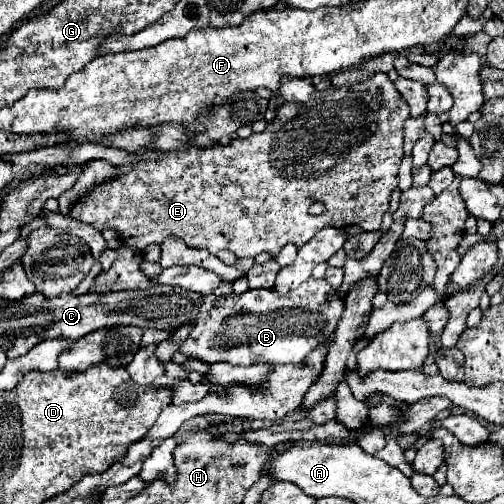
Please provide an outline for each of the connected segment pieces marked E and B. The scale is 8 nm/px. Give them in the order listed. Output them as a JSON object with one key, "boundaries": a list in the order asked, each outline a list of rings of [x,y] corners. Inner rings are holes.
{"boundaries":[[[[375,73],[371,79],[361,81],[357,85],[351,87],[329,87],[325,91],[315,91],[311,95],[311,99],[307,103],[283,103],[277,105],[275,109],[275,119],[267,123],[265,131],[261,133],[253,133],[249,139],[241,139],[235,137],[229,141],[229,145],[221,145],[215,143],[211,147],[195,147],[191,143],[183,143],[179,149],[175,151],[143,151],[143,159],[129,163],[129,165],[119,165],[117,175],[111,177],[109,181],[103,181],[99,185],[95,185],[87,195],[83,195],[73,209],[69,211],[69,215],[81,223],[89,223],[95,229],[103,231],[103,229],[115,229],[121,235],[121,241],[133,249],[143,249],[149,243],[161,243],[165,237],[175,235],[179,239],[183,239],[189,247],[197,247],[197,249],[207,249],[211,255],[215,255],[217,251],[231,251],[237,259],[241,257],[255,257],[259,253],[271,253],[271,257],[275,259],[281,251],[281,247],[285,243],[293,243],[297,247],[303,247],[321,227],[349,227],[349,225],[359,225],[363,231],[377,231],[381,227],[381,217],[383,213],[389,209],[389,199],[391,193],[397,189],[397,173],[399,173],[399,165],[403,159],[403,125],[409,119],[409,107],[407,101],[403,99],[403,95],[399,95],[399,91],[395,91],[393,81],[385,75],[385,73]],[[313,201],[323,201],[325,203],[325,213],[319,217],[309,215],[309,205]]],[[[309,279],[299,289],[289,291],[285,297],[275,295],[273,291],[263,289],[263,293],[255,289],[247,289],[241,295],[203,295],[199,305],[199,317],[189,333],[189,337],[181,343],[179,351],[187,357],[197,357],[205,363],[227,361],[231,365],[251,365],[251,363],[301,363],[317,345],[325,343],[337,327],[337,321],[343,313],[343,301],[337,297],[337,291],[325,279]]]]}

